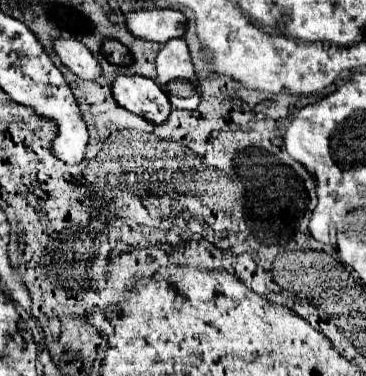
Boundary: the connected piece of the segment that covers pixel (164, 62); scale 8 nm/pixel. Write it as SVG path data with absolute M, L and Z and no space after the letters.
M183 38L169 40L157 54L157 78L161 86L165 86L175 78L183 78L195 84L197 88L197 74Z

